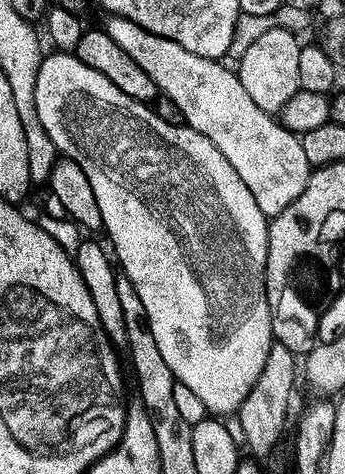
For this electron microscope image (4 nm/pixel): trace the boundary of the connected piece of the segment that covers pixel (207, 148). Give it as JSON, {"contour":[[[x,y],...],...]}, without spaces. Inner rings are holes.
{"contour":[[[51,52],[51,55],[49,55],[48,58],[46,55],[46,57],[40,61],[39,67],[35,70],[35,107],[37,108],[37,120],[41,120],[41,128],[45,128],[45,132],[49,132],[49,140],[53,140],[56,151],[58,151],[62,157],[72,158],[74,162],[81,164],[81,172],[85,172],[85,176],[89,176],[89,184],[93,187],[93,196],[97,196],[97,208],[101,208],[103,230],[105,231],[105,234],[108,234],[108,236],[111,237],[112,247],[110,246],[110,249],[113,251],[114,257],[117,259],[118,269],[122,271],[129,280],[133,280],[133,288],[137,288],[137,296],[141,296],[141,304],[145,304],[145,316],[147,317],[149,328],[153,332],[153,340],[157,340],[157,348],[161,348],[161,356],[165,356],[165,364],[169,364],[169,368],[173,372],[176,382],[185,384],[185,388],[189,388],[190,391],[193,392],[193,396],[197,396],[197,400],[201,400],[201,404],[206,408],[208,415],[234,415],[236,411],[238,411],[239,405],[245,400],[245,396],[249,396],[253,384],[257,384],[257,380],[261,376],[261,368],[265,368],[265,360],[269,356],[269,352],[273,345],[273,339],[271,336],[271,302],[269,301],[269,297],[267,298],[267,290],[269,291],[269,283],[267,280],[268,215],[263,214],[261,208],[257,208],[257,200],[253,200],[253,196],[249,193],[249,188],[245,188],[241,176],[237,176],[237,171],[233,169],[233,164],[229,164],[229,160],[225,160],[225,156],[221,156],[221,152],[217,152],[217,148],[213,148],[213,140],[201,136],[201,132],[197,132],[191,126],[186,124],[177,125],[166,123],[165,120],[155,114],[154,109],[152,109],[148,103],[138,102],[129,96],[125,96],[125,92],[121,92],[121,88],[117,88],[117,84],[109,84],[109,80],[105,80],[105,76],[101,76],[101,72],[89,68],[83,61],[81,61],[81,59],[75,57],[74,53]],[[238,250],[240,260],[247,262],[247,267],[240,272],[239,279],[235,282],[235,278],[231,273],[235,270],[235,253],[237,253]]]}

